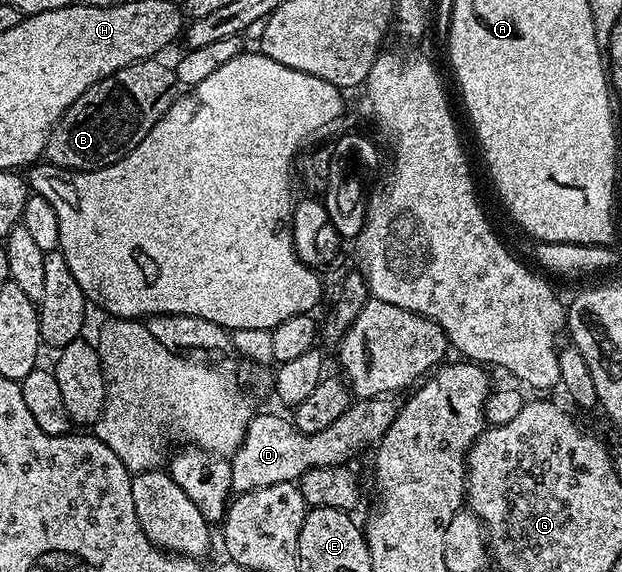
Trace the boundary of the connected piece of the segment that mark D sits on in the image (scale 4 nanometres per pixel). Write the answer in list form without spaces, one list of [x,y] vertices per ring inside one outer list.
[[[391,396],[381,398],[364,398],[352,401],[351,406],[344,414],[337,416],[325,432],[313,432],[312,434],[302,434],[297,427],[286,417],[279,414],[259,414],[256,413],[247,425],[245,440],[237,448],[235,454],[230,455],[231,463],[231,489],[235,494],[253,492],[257,488],[265,488],[269,484],[281,484],[282,482],[298,483],[299,477],[309,468],[325,468],[326,466],[341,466],[350,463],[354,454],[359,454],[363,449],[374,447],[385,436],[389,424],[393,424],[397,413],[396,399]]]

